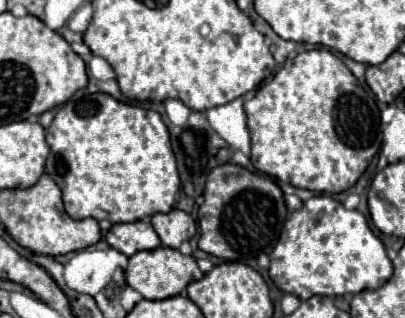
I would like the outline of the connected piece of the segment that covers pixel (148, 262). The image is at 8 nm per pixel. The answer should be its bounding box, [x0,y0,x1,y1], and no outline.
[125,247,203,299]

